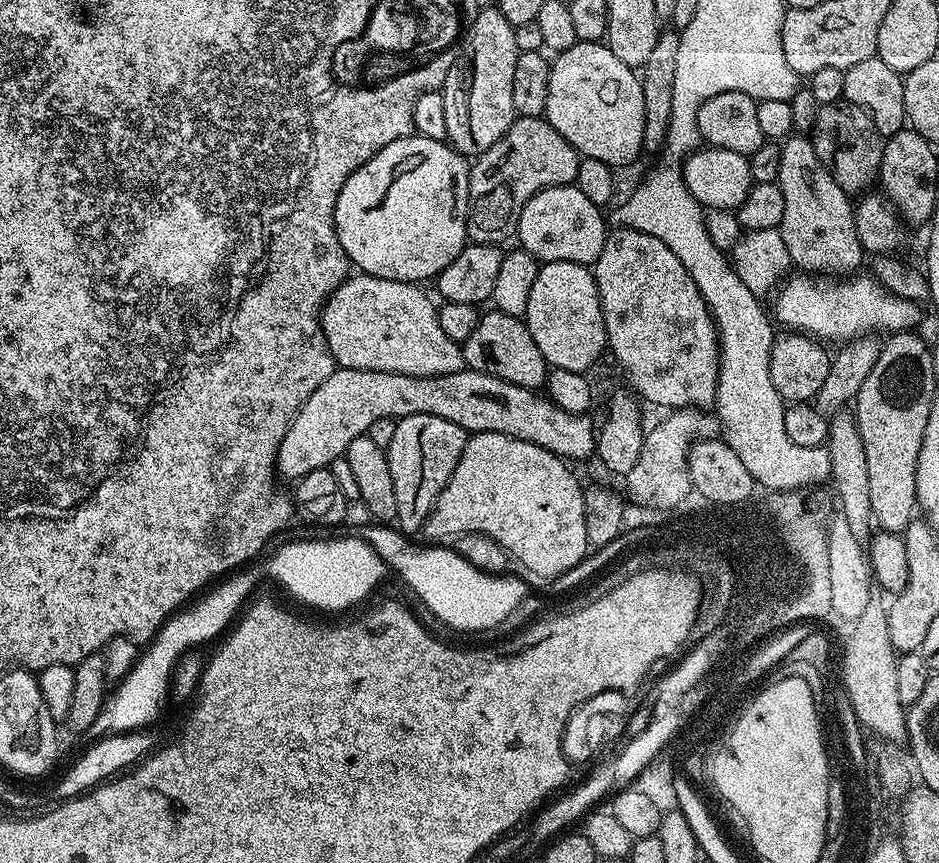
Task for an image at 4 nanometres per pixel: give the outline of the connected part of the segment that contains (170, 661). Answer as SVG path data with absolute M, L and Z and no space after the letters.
M240 570L229 575L207 594L201 595L191 606L168 617L160 631L139 653L135 666L111 689L110 695L104 701L103 710L88 727L86 736L87 739L90 738L89 741L98 741L111 733L128 733L148 728L147 724L159 714L160 707L168 696L168 683L172 680L172 671L175 670L176 663L183 658L184 652L214 639L216 635L219 637L245 607L244 599L251 594L252 587L256 584L256 576L252 572L244 571L248 570Z

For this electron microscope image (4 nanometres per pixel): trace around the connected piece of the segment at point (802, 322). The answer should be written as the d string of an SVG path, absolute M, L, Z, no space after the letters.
M792 274L787 277L786 282L779 285L778 291L775 293L774 301L776 300L776 316L774 312L774 320L777 325L785 324L783 327L788 330L795 330L797 332L803 332L806 336L811 336L821 342L829 342L828 340L833 340L836 346L843 345L845 342L851 342L856 339L857 336L867 336L869 334L895 334L897 332L906 332L915 329L916 323L920 320L920 311L922 311L921 305L913 302L913 300L903 300L901 296L894 296L888 293L884 287L880 285L876 279L871 275L865 274L865 276L860 276L861 274L852 274L847 278L828 278L825 279L823 275L815 274Z

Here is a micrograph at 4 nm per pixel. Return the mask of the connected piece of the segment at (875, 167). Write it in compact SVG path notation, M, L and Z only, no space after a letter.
M839 100L833 104L822 104L816 115L816 127L810 133L810 139L816 148L817 156L828 168L835 182L852 198L867 193L871 184L877 183L882 166L882 154L884 153L885 137L881 136L870 114L858 106L854 106L848 100Z

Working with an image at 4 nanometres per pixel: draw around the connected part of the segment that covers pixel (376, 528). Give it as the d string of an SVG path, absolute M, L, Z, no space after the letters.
M371 522L357 527L356 532L372 545L385 565L399 574L440 621L456 630L474 632L498 627L523 602L528 592L527 586L516 576L484 572L446 546L420 546L409 542L411 539L405 533L391 525Z

